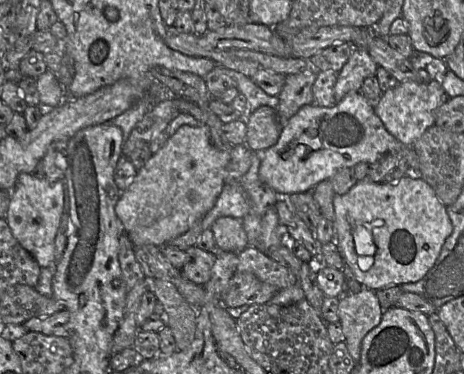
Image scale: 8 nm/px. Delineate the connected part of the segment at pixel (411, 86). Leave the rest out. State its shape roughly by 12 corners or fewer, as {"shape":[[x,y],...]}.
{"shape":[[441,80],[404,81],[374,111],[392,136],[413,146],[448,98]]}

